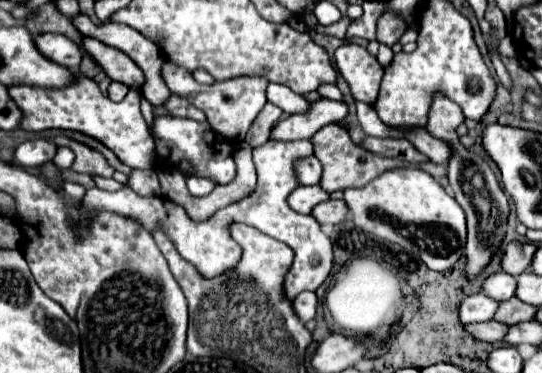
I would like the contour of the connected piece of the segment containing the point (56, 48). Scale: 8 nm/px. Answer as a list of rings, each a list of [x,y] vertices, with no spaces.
[[[39,34],[35,38],[35,46],[39,48],[39,52],[43,52],[43,56],[69,70],[77,70],[83,58],[81,48],[61,34]]]

